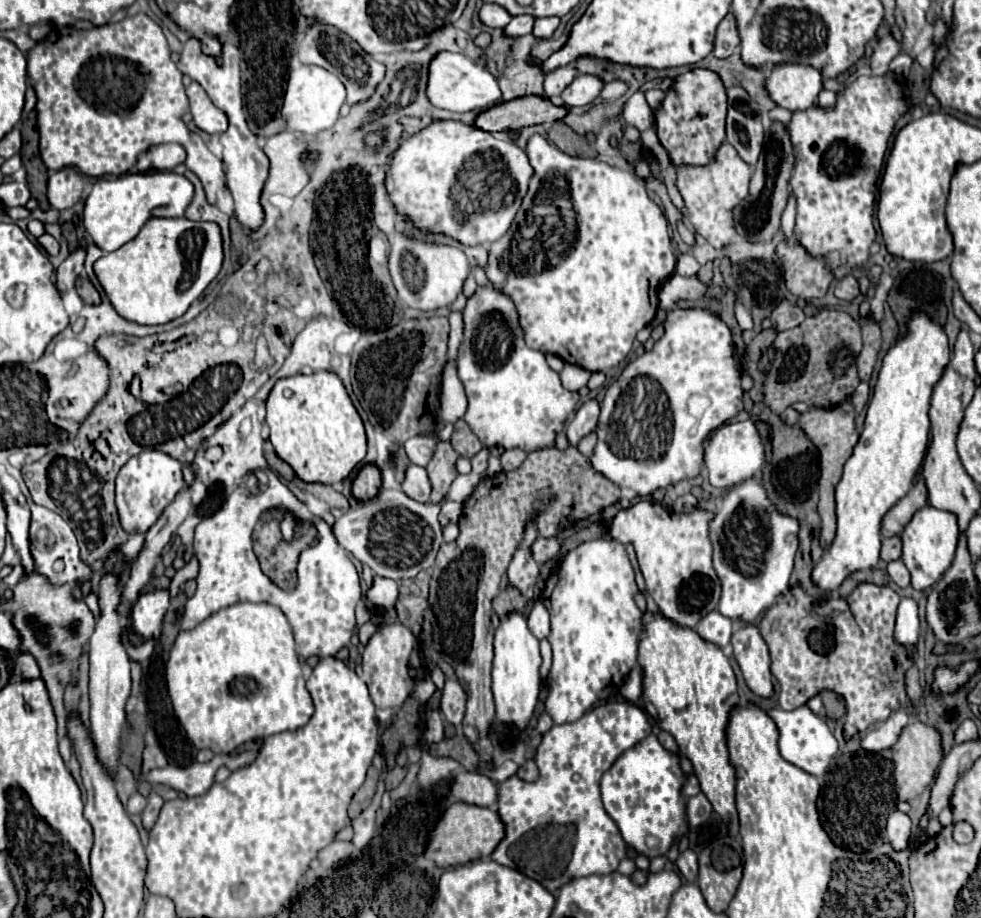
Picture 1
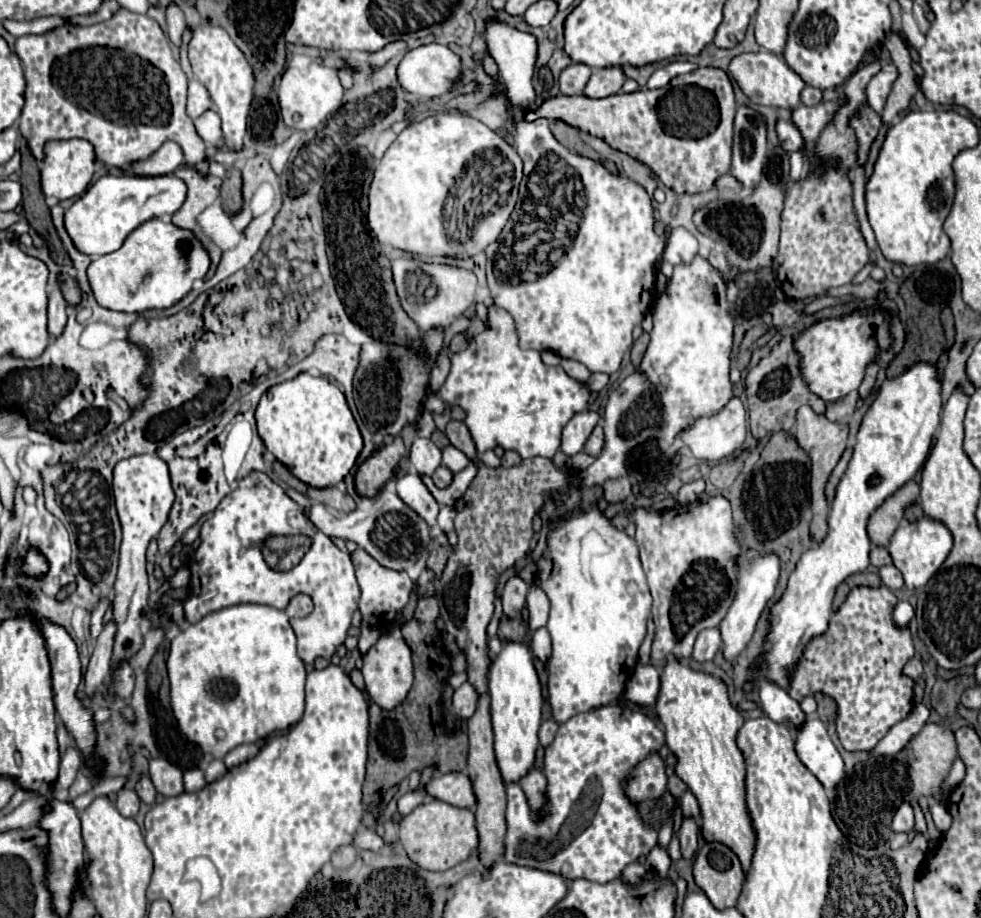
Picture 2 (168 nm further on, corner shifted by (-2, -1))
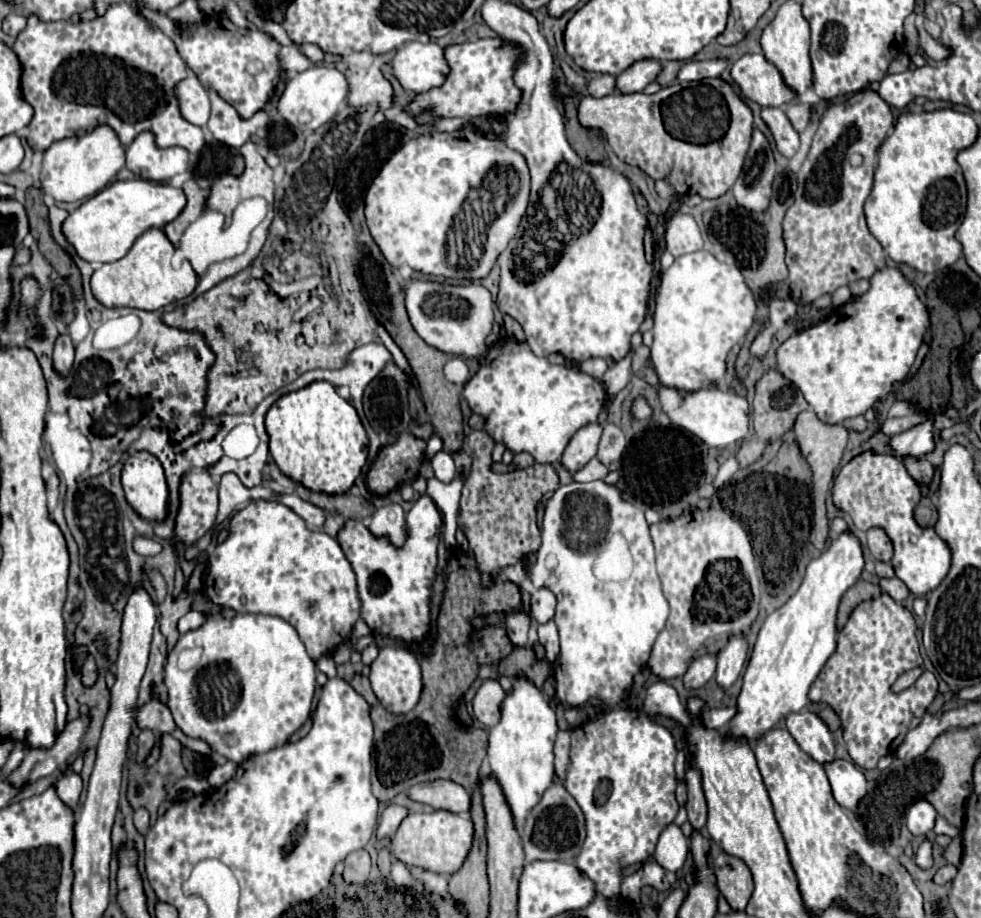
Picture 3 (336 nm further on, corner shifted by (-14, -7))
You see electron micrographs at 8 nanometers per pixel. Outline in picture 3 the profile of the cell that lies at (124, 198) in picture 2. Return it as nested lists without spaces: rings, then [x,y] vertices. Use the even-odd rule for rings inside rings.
[[[140,178],[118,180],[76,208],[66,218],[62,230],[68,242],[76,248],[78,256],[86,262],[116,262],[128,254],[142,232],[150,228],[164,228],[172,222],[184,210],[186,202],[184,190],[168,182],[160,184]]]

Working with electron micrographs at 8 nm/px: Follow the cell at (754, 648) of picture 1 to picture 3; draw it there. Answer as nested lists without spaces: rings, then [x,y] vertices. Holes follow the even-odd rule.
[[[810,710],[788,714],[786,716],[786,728],[798,742],[798,746],[810,754],[816,762],[824,764],[836,758],[834,754],[834,740],[828,730],[828,726],[822,722],[822,718]]]

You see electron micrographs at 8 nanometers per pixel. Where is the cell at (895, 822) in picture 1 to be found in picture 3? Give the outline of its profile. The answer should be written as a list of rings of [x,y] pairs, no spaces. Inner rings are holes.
[[[916,802],[906,816],[906,826],[914,836],[926,836],[934,830],[934,820],[936,820],[934,806],[930,802]]]

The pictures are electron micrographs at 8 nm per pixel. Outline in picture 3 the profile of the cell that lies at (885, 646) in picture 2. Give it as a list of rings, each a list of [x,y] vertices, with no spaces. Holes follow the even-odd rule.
[[[886,592],[858,604],[838,634],[838,648],[820,670],[808,694],[812,702],[826,702],[836,710],[842,720],[848,754],[858,766],[874,768],[882,756],[892,754],[900,746],[908,730],[922,722],[926,708],[938,693],[936,676],[924,670],[902,694],[890,690],[902,672],[916,666],[922,666],[922,656],[912,612]]]

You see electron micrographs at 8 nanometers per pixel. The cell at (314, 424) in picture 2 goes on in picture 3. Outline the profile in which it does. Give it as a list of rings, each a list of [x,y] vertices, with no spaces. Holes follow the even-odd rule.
[[[324,380],[312,382],[276,400],[266,414],[266,430],[276,466],[292,480],[316,492],[348,492],[368,458],[368,434],[356,408]]]

